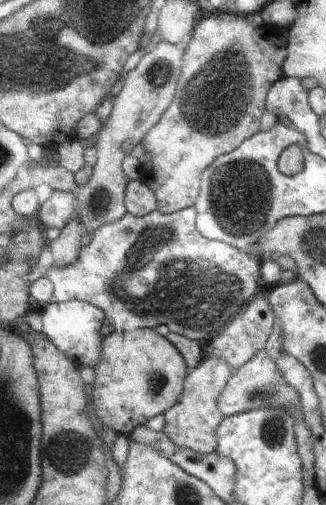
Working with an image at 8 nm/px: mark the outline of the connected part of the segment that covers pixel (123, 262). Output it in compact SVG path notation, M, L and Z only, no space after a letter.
M194 207L170 214L156 209L146 216L128 214L116 223L106 223L96 233L90 234L80 259L72 267L59 268L54 265L46 269L45 275L55 283L56 301L96 303L96 307L104 307L104 311L108 311L108 323L114 329L154 329L156 325L164 323L170 327L170 331L190 337L191 340L199 342L200 339L208 339L218 327L236 315L236 305L240 311L242 305L248 305L256 297L260 281L258 271L262 271L262 267L258 267L258 261L254 265L254 257L250 257L248 252L200 235L195 227L197 217Z

